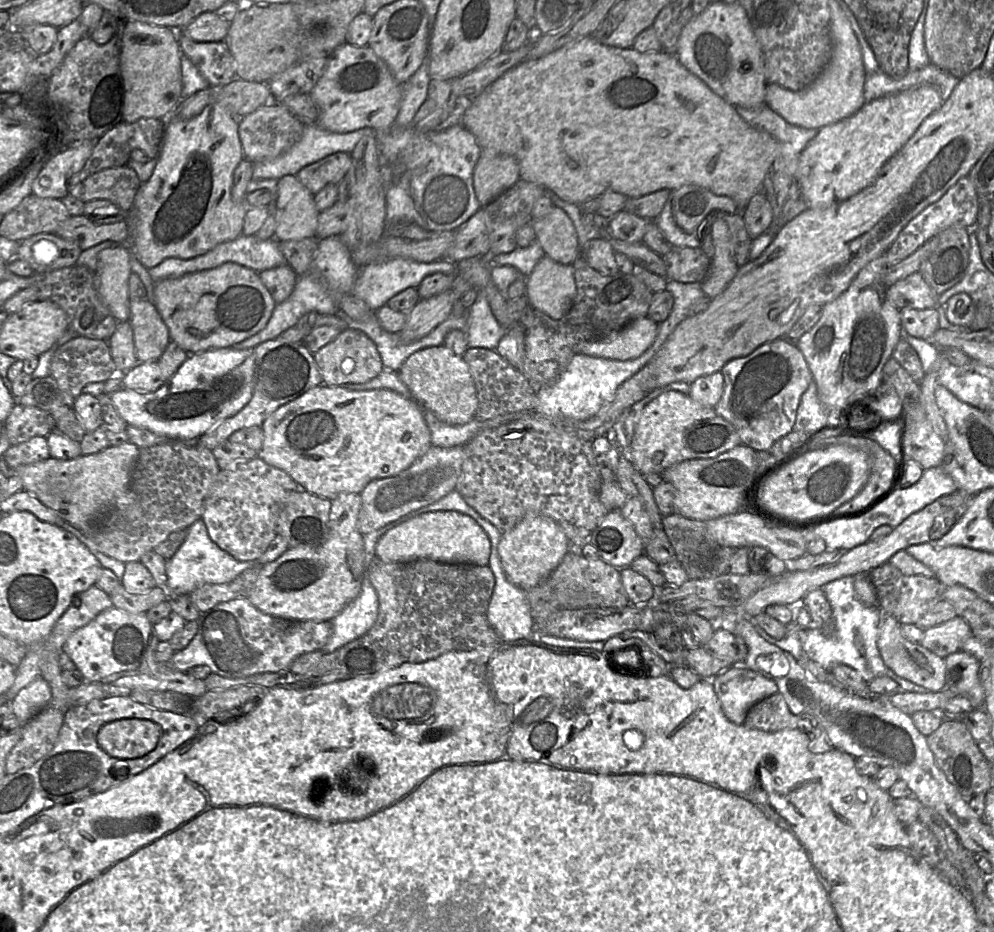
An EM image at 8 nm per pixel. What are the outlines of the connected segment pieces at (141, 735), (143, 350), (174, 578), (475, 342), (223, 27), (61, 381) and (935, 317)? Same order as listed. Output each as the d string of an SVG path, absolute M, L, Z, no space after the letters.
M119 719L100 728L97 743L111 757L138 759L156 748L161 734L161 726L151 720Z
M149 298L130 300L129 321L138 363L157 361L171 339L168 327L153 301Z
M203 520L195 521L187 529L187 536L172 558L166 563L166 591L168 596L189 595L204 584L224 584L231 582L245 570L258 562L238 561L232 555L222 550L209 537Z
M483 290L467 313L465 333L469 347L496 349L507 328L494 316Z
M214 12L200 14L180 33L197 42L224 41L230 27L230 22Z
M78 336L67 341L55 351L50 365L52 376L62 393L64 404L74 406L83 388L91 382L106 382L117 374L117 367L112 359L107 340L91 339Z
M901 308L900 317L904 335L928 340L939 329L939 313L936 308Z

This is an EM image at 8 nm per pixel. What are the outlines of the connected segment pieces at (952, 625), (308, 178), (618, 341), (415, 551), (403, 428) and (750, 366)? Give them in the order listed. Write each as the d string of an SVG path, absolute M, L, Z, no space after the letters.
M956 616L940 625L924 630L921 646L946 658L961 650L962 643L972 634L973 629L967 621Z
M337 152L301 169L297 178L313 194L327 184L338 185L346 175L351 164L351 156Z
M641 317L609 337L578 344L576 354L613 360L635 359L653 344L657 333L658 323L648 317Z
M456 511L424 513L385 533L376 546L376 557L385 562L429 559L447 564L487 566L491 544L485 531L471 517Z
M323 383L310 389L295 400L279 407L264 421L262 424L263 444L258 456L268 465L286 472L300 487L317 496L332 500L344 493L360 494L370 482L395 476L407 469L430 448L432 445L431 434L422 410L423 408L415 400L405 398L401 394L389 389L355 391Z
M783 338L775 339L759 346L747 356L729 360L720 371L724 379L723 393L713 409L734 426L742 444L756 451L765 450L793 431L801 396L812 381L806 359L796 344L790 344Z

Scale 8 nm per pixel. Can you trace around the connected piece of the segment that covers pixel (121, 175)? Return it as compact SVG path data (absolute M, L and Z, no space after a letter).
M124 165L98 171L69 187L68 193L83 202L109 200L124 212L128 212L140 185L136 172Z

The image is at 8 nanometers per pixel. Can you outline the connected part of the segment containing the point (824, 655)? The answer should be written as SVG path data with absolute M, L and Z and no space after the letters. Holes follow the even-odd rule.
M840 577L823 585L827 601L831 607L833 618L833 635L826 635L822 630L812 627L800 630L799 639L805 656L819 664L831 673L831 669L844 664L854 669L867 683L879 676L894 680L905 692L928 693L929 690L896 675L887 667L877 647L877 635L880 617L879 607L865 606L856 597L854 591L854 577ZM856 635L862 636L865 654L861 654L854 644Z

